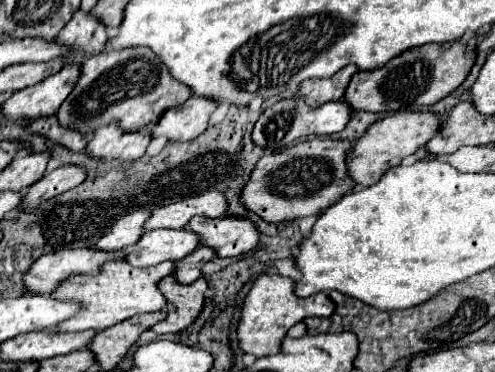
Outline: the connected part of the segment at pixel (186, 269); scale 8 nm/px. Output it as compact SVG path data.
M209 246L197 248L197 252L191 252L189 256L185 256L185 260L181 260L177 264L177 272L175 272L177 282L181 282L181 284L195 282L197 278L203 276L205 262L211 262L215 258L217 258L217 252L213 248L209 248Z

